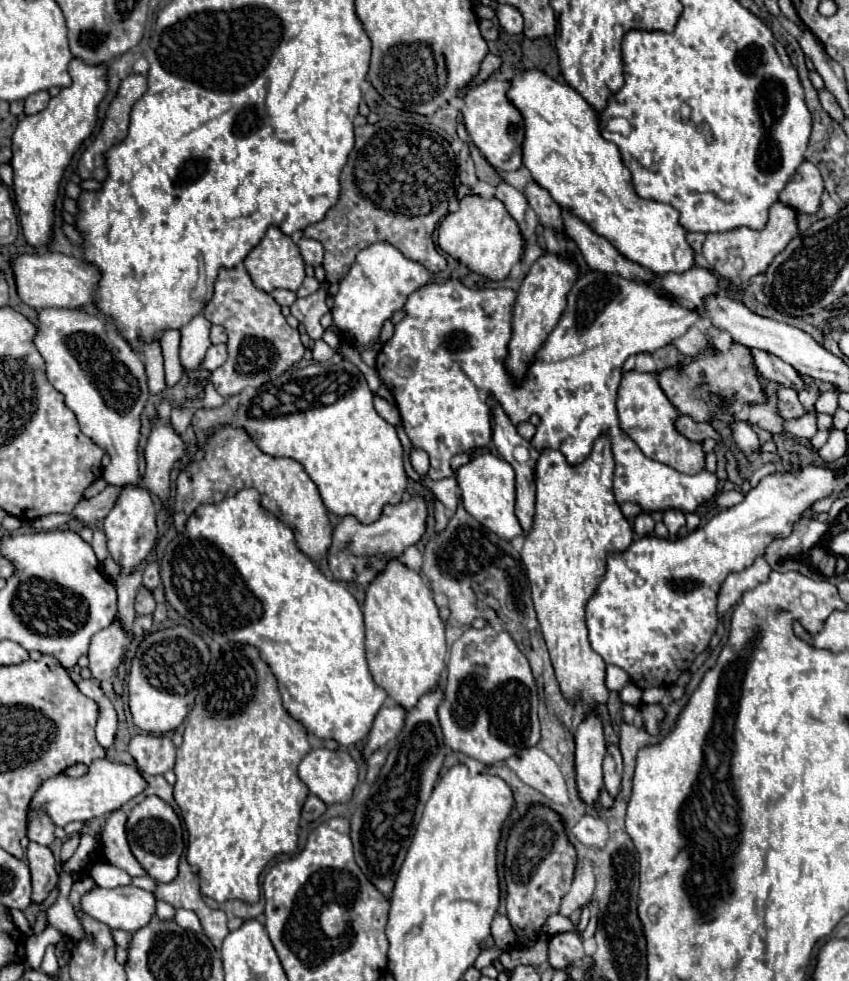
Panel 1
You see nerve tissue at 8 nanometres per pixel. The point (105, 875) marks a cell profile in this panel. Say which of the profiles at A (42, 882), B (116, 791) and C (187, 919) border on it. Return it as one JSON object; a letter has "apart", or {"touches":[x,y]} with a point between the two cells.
{"A":"apart","B":"apart","C":"apart"}

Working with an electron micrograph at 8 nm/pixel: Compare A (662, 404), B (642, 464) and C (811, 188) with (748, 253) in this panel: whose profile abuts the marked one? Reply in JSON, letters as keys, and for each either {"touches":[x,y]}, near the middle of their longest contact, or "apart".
{"A":"apart","B":{"touches":[715,273]},"C":{"touches":[790,206]}}

